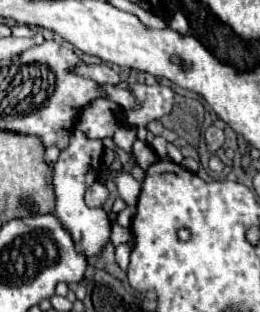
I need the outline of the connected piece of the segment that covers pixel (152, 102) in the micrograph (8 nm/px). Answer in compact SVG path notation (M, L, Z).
M129 85L135 97L141 101L139 111L123 111L123 119L129 125L147 125L153 119L161 119L173 107L173 91L163 85Z

